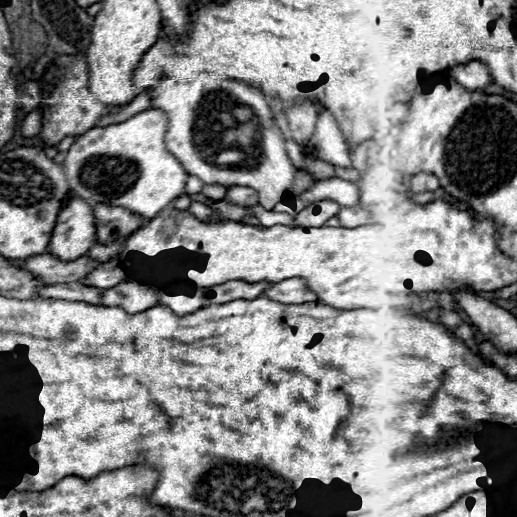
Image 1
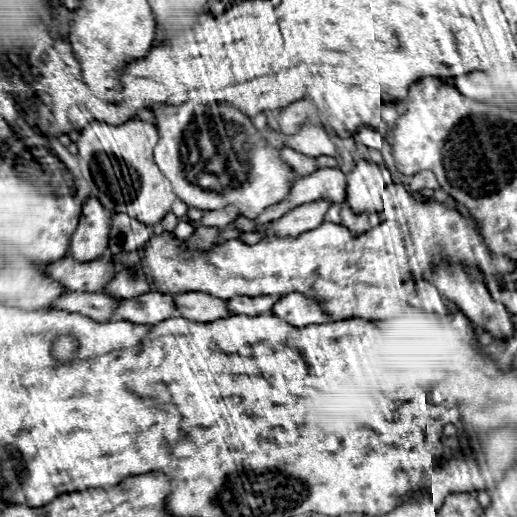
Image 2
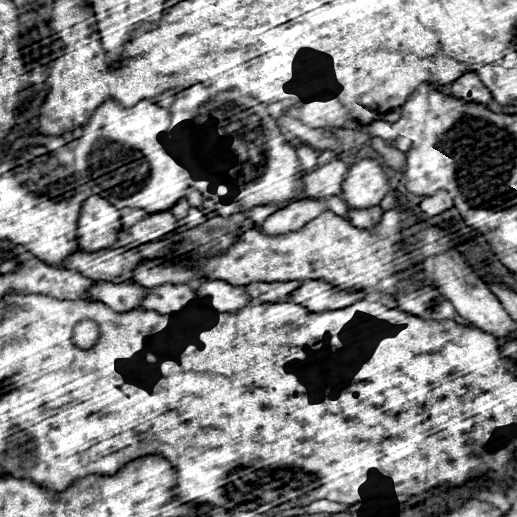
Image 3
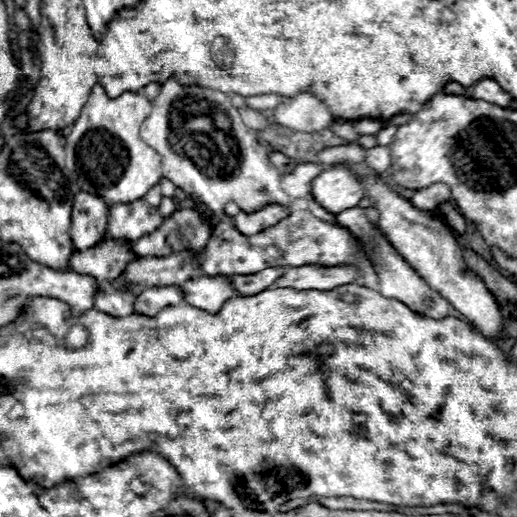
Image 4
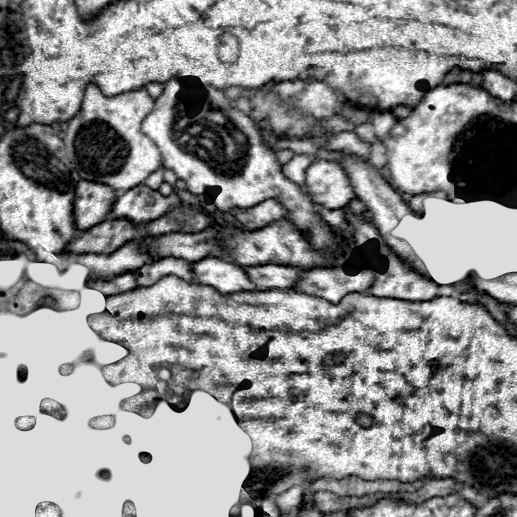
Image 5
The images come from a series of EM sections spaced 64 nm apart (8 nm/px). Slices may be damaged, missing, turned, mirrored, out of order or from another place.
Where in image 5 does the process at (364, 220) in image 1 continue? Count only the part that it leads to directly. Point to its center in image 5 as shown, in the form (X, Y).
(395, 281)

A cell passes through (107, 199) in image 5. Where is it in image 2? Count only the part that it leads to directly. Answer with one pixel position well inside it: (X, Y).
(92, 236)

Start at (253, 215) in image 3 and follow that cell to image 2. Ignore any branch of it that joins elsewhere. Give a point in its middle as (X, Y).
(328, 182)

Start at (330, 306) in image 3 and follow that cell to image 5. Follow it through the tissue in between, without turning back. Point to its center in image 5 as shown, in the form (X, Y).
(333, 284)

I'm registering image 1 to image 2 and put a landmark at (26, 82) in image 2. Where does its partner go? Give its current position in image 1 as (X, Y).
(31, 94)

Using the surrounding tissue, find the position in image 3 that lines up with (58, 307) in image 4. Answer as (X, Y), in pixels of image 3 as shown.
(65, 305)

